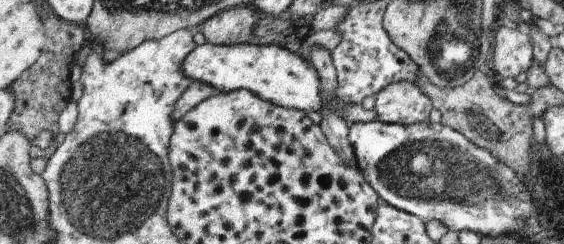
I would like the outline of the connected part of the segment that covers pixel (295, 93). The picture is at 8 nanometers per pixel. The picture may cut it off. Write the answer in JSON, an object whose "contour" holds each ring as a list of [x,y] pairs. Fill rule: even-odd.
{"contour":[[[205,43],[197,47],[185,61],[185,73],[193,81],[205,81],[215,85],[221,93],[249,89],[259,97],[277,103],[287,109],[299,111],[321,111],[325,107],[323,99],[323,79],[317,67],[303,59],[301,53],[293,53],[279,45],[213,45]]]}

